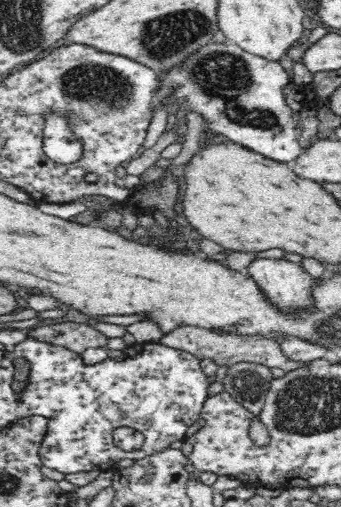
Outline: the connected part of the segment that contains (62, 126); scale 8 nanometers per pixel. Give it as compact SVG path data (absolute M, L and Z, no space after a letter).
M51 115L44 126L43 147L48 157L64 164L74 162L82 152L79 140L66 125L66 119L56 115Z

